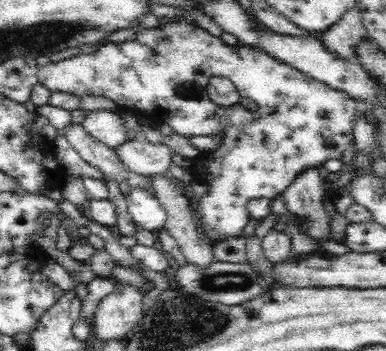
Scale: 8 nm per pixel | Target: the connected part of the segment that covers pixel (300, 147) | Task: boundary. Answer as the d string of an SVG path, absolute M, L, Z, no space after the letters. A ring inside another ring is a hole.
M181 16L156 28L138 29L136 40L111 42L95 53L78 54L40 67L38 84L51 93L59 91L80 98L85 95L105 97L117 104L119 110L132 110L140 120L142 116L139 115L144 115L152 125L166 123L174 133L187 139L221 134L224 137L223 145L217 151L211 151L213 163L209 164L207 175L191 176L207 188L208 194L200 199L200 213L209 236L215 240L236 237L241 233L250 220L245 205L251 199L274 199L305 171L316 169L326 159L343 157L343 151L353 143L356 103L349 96L331 90L267 55L253 53L248 47L232 43L224 37L215 37ZM213 77L229 79L241 98L253 101L257 110L247 111L241 103L231 107L213 103L207 92L209 80ZM328 140L332 141L332 146L325 146Z

